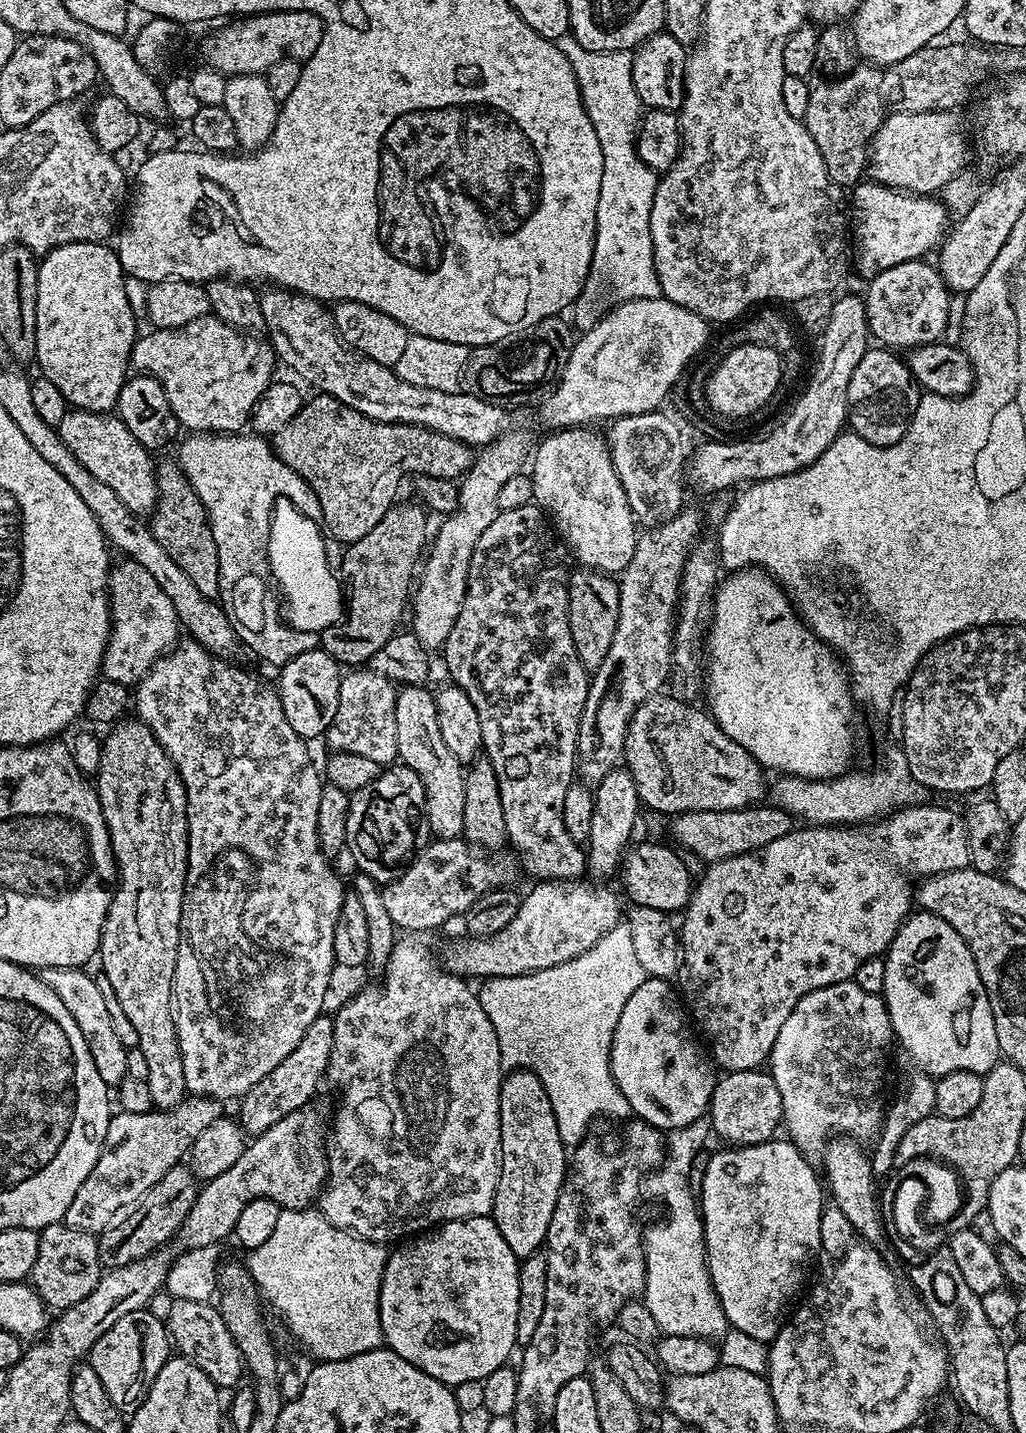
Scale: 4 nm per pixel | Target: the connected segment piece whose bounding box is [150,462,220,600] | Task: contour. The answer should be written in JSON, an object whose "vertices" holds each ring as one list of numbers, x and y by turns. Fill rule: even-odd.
{"vertices":[[179,463,160,464,156,469,156,509,150,513,150,527,154,538,166,546,166,554,178,562,184,573,194,581,194,586,206,594,206,598,216,600,220,594,220,575,218,574,218,546,214,542,212,527,208,525,208,511,202,506,194,486,186,478,186,474,180,469]]}

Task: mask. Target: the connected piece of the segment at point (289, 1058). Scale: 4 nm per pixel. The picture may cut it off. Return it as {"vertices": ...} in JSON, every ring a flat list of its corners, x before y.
{"vertices":[[321,1014,314,1022,310,1022,310,1030,302,1034,302,1042,262,1078,262,1082,255,1084,252,1089,239,1101,240,1116,238,1123,245,1133,259,1134,270,1130,274,1122,282,1122,286,1114,294,1114,299,1108,313,1099,312,1096,319,1086,320,1080,325,1079,332,1053,332,1043,334,1042,333,1017,328,1014]]}

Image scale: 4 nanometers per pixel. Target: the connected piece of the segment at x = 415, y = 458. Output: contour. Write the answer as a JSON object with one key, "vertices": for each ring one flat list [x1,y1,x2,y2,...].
{"vertices":[[316,394,313,397,313,400,308,398,303,401,298,414,270,437,270,443,276,457,286,462,297,478,308,483,309,490,320,503,320,512,324,515,322,524,327,535,332,535,340,546,353,544,358,542,358,538,370,534,370,530,374,530,374,526,378,526,378,522,382,522,384,515,397,503,396,491,400,488,400,467,403,464,434,478,455,482,472,466,473,449,460,440,423,428,421,424,383,424,371,420,333,396]]}

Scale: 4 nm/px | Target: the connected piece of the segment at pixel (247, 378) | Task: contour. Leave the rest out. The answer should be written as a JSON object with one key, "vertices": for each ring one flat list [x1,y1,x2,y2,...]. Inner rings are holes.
{"vertices":[[207,315,202,318,194,318,194,322,186,322,186,326,178,326,177,328,158,328,148,330,148,333,141,335,137,339,136,345,132,348,132,363,131,367,137,373,145,376,153,376,158,378,158,382,162,382,162,390,166,390,166,398,170,398,170,410,176,415,177,425,181,429,187,430,189,433,195,434,198,432,219,432,221,434,240,434,249,427,252,419,252,411,260,400,260,396,268,385,274,380,272,375,272,360,274,364,274,353,263,339,257,338,255,335,240,332,236,328,231,328,226,322,222,322,217,316]]}

